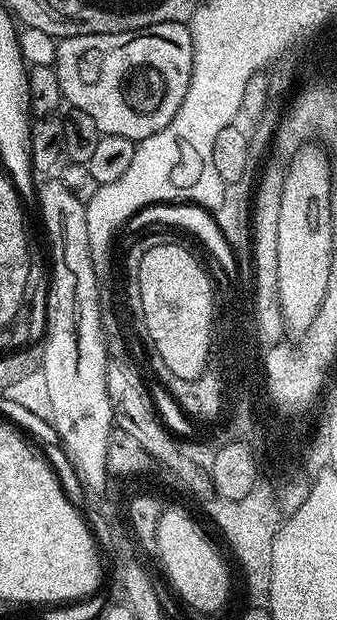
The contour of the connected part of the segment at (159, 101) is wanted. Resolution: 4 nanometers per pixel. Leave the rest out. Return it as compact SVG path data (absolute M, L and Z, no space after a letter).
M157 23L124 33L64 37L59 41L54 67L63 101L70 108L85 111L97 123L100 134L125 135L125 139L138 143L161 131L177 115L191 86L194 54L191 30L186 24Z

